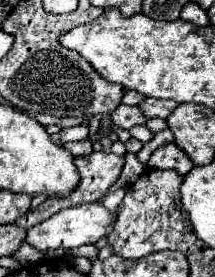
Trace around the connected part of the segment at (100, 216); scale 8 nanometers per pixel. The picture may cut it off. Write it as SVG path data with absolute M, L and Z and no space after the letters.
M85 203L79 207L71 207L71 209L63 209L55 215L51 215L49 219L45 219L43 223L33 225L31 229L27 229L27 237L25 243L29 243L31 247L35 247L37 251L55 251L55 249L75 249L87 243L95 243L97 239L105 237L107 227L113 223L113 215L103 207L103 203Z

